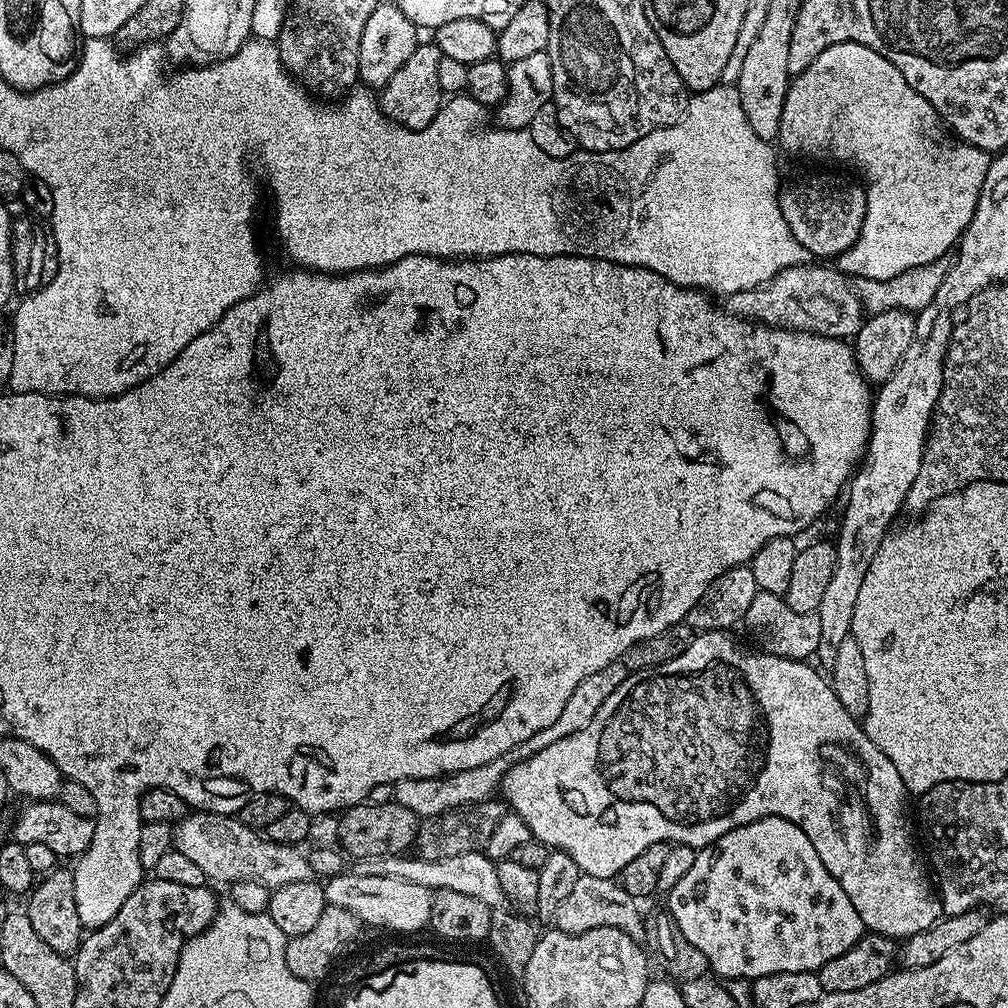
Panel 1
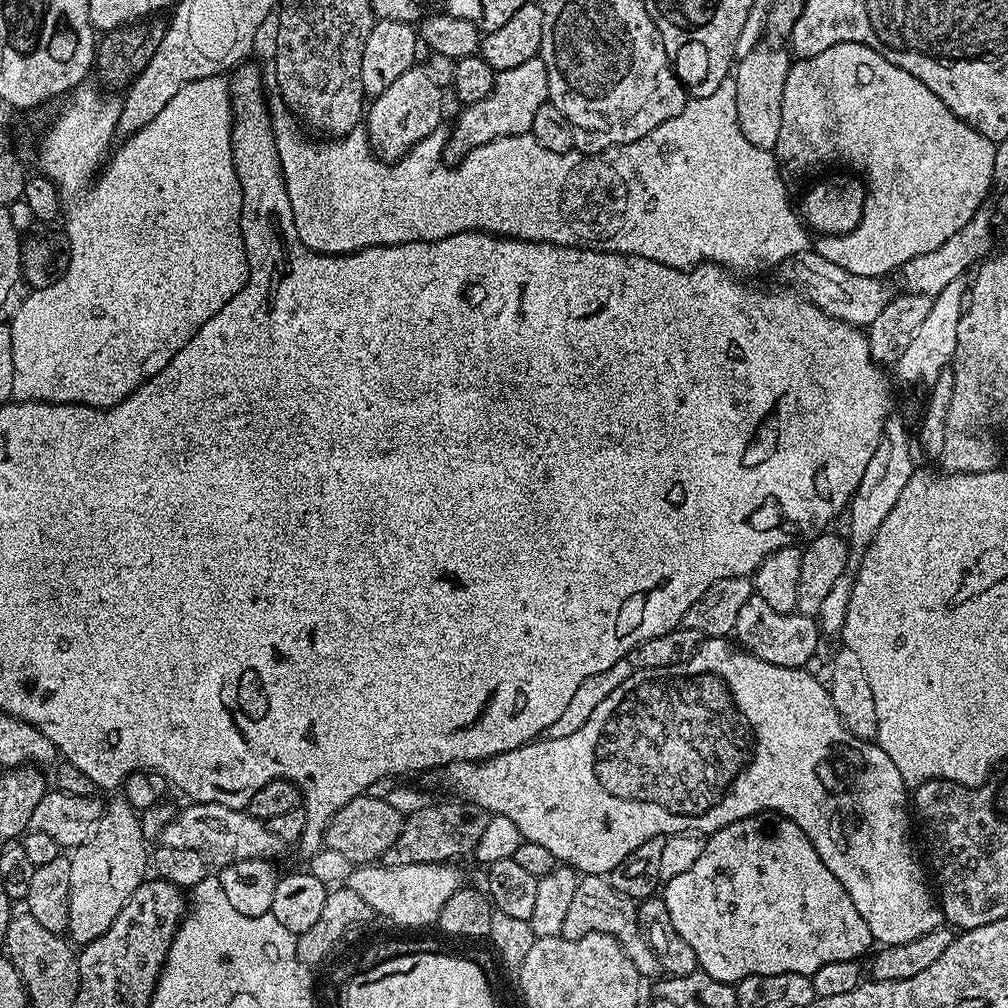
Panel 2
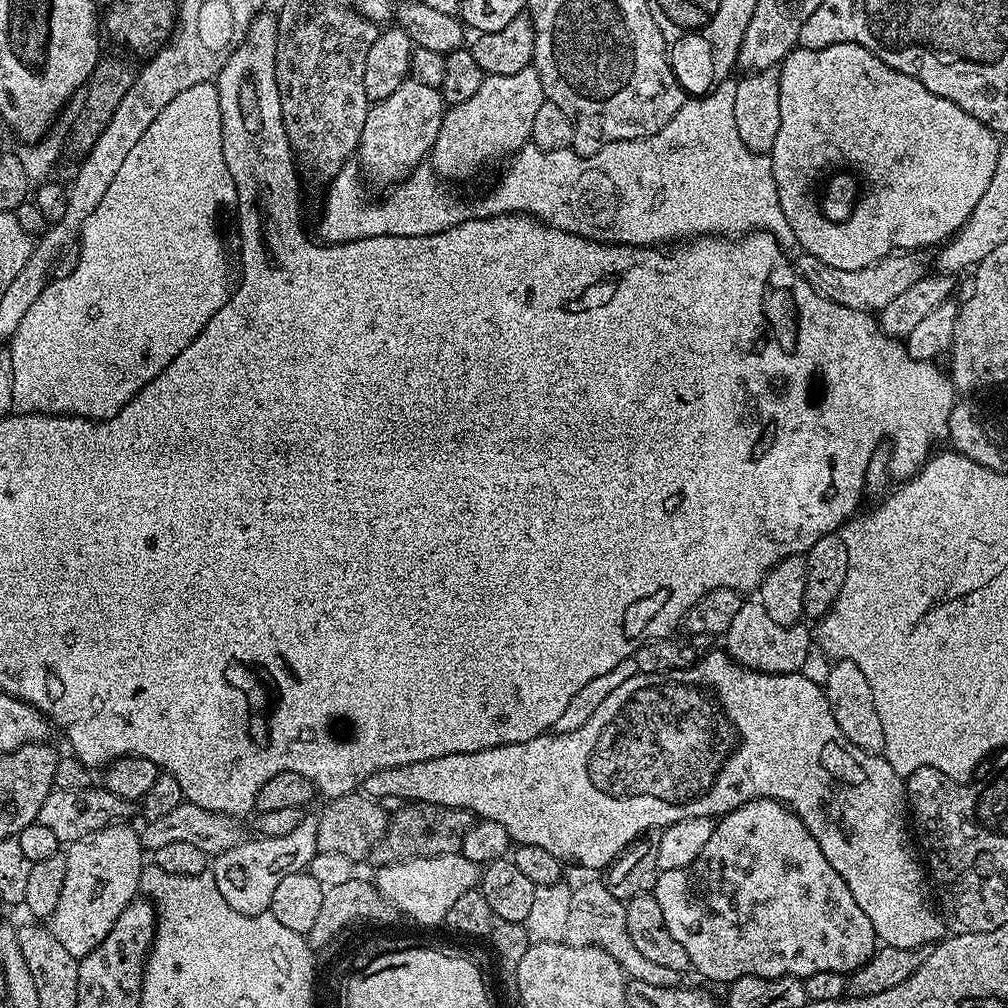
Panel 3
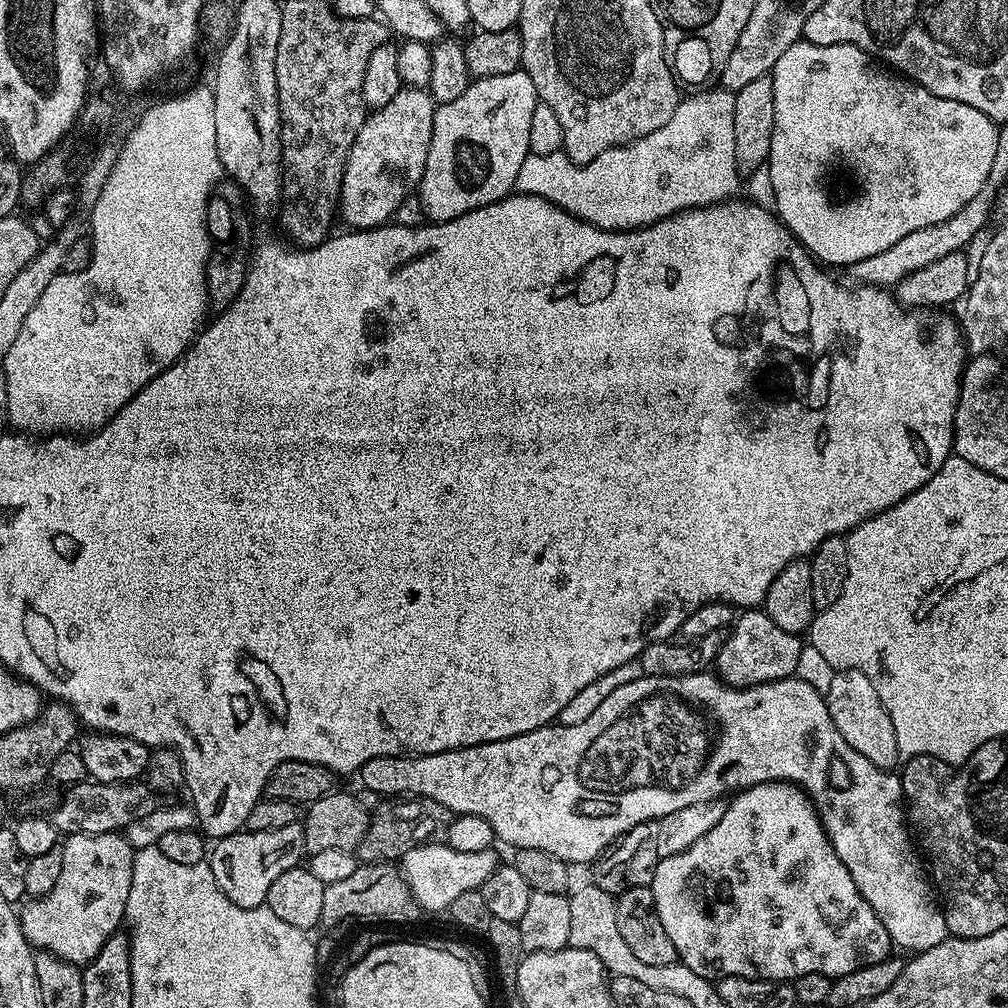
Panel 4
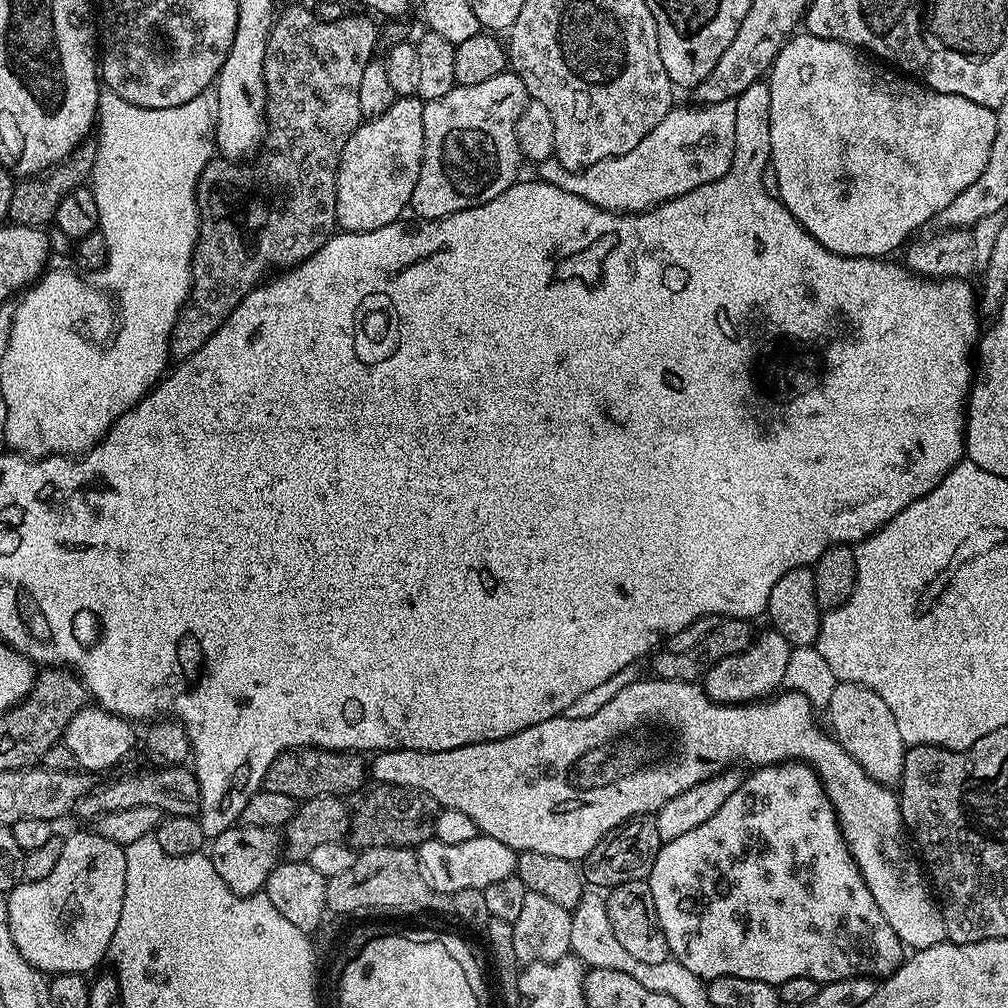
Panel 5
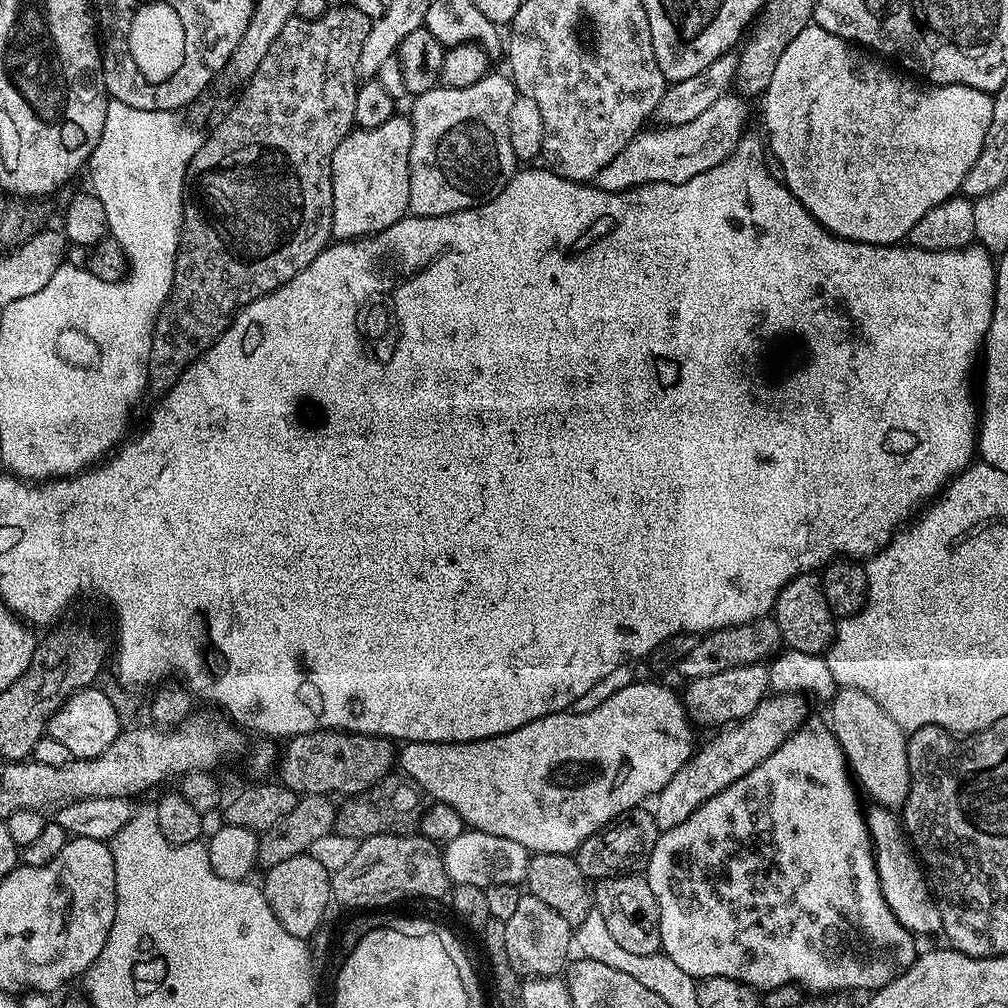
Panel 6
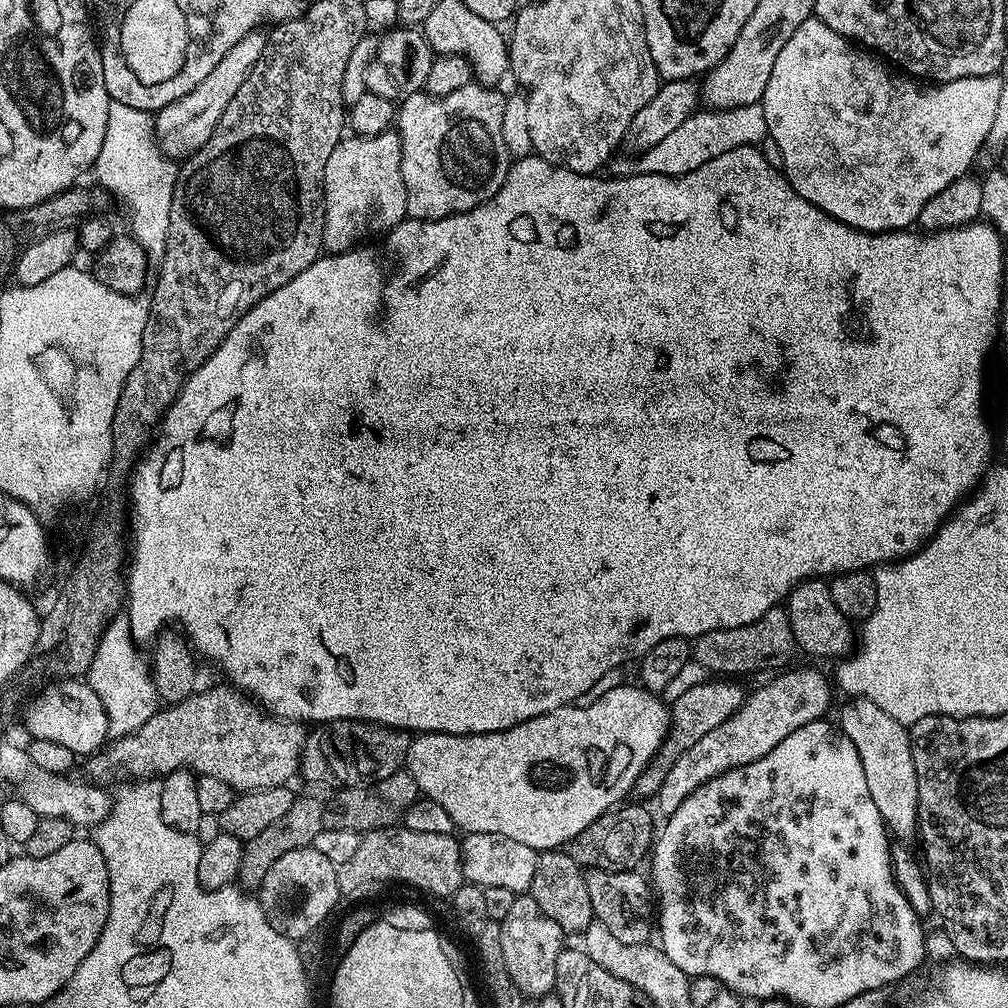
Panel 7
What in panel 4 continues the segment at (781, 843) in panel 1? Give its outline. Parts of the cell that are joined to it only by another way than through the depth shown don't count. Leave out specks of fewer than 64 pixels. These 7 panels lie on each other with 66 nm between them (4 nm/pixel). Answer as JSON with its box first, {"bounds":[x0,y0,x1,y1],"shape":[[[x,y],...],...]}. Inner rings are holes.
{"bounds":[650,780,894,982],"shape":[[[772,780],[769,784],[759,784],[735,793],[728,800],[726,814],[722,814],[714,830],[702,834],[702,838],[698,838],[698,842],[694,842],[694,846],[690,846],[682,854],[660,857],[650,887],[654,894],[658,918],[662,918],[662,927],[666,929],[670,942],[674,942],[679,963],[694,970],[694,974],[709,978],[741,976],[785,982],[794,982],[802,974],[826,974],[835,978],[850,974],[854,970],[862,970],[862,966],[874,966],[874,962],[882,962],[894,952],[890,934],[886,934],[886,926],[878,922],[878,914],[870,910],[870,902],[862,898],[858,886],[854,886],[854,878],[850,878],[850,870],[842,866],[842,858],[838,858],[834,846],[828,841],[828,835],[824,832],[820,815],[812,805],[812,800],[801,788],[797,788],[795,784],[786,784],[783,780]]]}

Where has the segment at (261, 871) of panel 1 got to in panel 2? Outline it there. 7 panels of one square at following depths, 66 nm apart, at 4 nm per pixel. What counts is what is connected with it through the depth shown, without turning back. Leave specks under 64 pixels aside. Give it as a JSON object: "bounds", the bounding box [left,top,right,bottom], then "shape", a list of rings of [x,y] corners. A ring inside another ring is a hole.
{"bounds":[159,802,286,869],"shape":[[[195,802],[181,807],[176,817],[162,830],[159,843],[163,846],[174,846],[174,850],[194,850],[202,854],[209,866],[222,869],[227,864],[243,860],[273,858],[286,852],[286,846],[278,834],[270,834],[267,823],[254,818],[246,810],[218,806],[217,804],[198,804]]]}

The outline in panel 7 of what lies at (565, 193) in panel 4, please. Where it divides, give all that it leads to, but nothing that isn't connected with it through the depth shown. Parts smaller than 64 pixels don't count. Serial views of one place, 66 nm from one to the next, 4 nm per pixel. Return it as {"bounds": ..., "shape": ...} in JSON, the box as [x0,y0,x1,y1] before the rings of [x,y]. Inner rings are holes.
{"bounds":[610,103,768,176],"shape":[[[763,103],[742,106],[741,108],[725,108],[723,110],[697,110],[678,130],[674,130],[668,137],[662,138],[658,146],[645,148],[639,153],[636,166],[628,160],[613,159],[610,164],[611,175],[631,176],[634,168],[636,172],[653,172],[663,176],[684,176],[687,172],[698,170],[706,162],[718,158],[726,150],[756,146],[763,141],[768,134],[766,126],[766,114]]]}

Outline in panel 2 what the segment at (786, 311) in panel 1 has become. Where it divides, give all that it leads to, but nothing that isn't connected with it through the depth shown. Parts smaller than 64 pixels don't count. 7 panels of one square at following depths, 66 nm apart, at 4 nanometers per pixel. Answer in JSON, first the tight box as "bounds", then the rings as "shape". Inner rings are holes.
{"bounds":[778,250,893,326],"shape":[[[797,250],[791,252],[786,259],[778,265],[781,272],[789,280],[791,287],[803,299],[808,300],[814,306],[818,306],[827,314],[838,318],[847,324],[867,326],[886,310],[886,306],[892,301],[893,289],[884,285],[885,281],[879,276],[859,276],[842,270],[842,266],[834,266],[834,262],[826,262],[822,254],[814,250]]]}

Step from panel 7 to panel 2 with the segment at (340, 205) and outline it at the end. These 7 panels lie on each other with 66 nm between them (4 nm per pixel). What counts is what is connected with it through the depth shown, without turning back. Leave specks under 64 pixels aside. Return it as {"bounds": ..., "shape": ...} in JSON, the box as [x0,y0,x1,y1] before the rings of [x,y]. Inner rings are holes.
{"bounds":[366,66,445,162],"shape":[[[413,66],[406,70],[382,94],[371,97],[366,108],[366,131],[372,150],[381,160],[395,162],[406,156],[422,138],[434,134],[445,123],[445,89],[430,79],[427,67]]]}

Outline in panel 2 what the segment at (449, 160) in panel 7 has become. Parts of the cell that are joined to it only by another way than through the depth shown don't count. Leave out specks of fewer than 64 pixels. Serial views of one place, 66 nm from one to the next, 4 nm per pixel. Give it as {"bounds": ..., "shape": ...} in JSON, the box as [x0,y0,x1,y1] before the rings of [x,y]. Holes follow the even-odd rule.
{"bounds":[447,58,549,158],"shape":[[[538,58],[496,73],[494,90],[490,90],[482,102],[465,104],[459,109],[460,117],[448,132],[447,155],[452,158],[462,157],[470,150],[500,136],[529,135],[534,126],[534,114],[538,114],[538,106],[546,103],[549,103],[546,66]]]}

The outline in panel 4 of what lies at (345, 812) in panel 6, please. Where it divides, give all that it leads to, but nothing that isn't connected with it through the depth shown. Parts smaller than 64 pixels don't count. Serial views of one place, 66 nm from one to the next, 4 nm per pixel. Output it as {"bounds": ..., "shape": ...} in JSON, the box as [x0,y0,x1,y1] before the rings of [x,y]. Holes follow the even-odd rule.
{"bounds":[354,798,446,862],"shape":[[[388,798],[371,813],[368,832],[354,849],[355,855],[364,862],[396,862],[414,846],[429,843],[436,831],[446,824],[445,808],[433,800],[423,798]]]}

